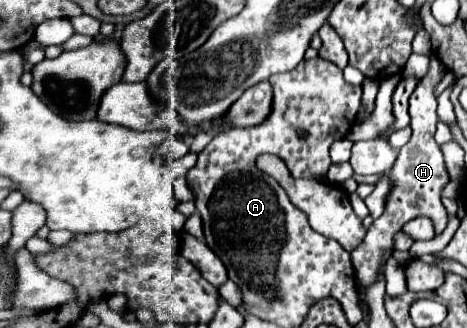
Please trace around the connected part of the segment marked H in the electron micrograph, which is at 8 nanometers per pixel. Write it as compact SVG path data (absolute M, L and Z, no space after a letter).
M433 57L427 77L417 83L415 91L409 97L409 115L411 115L413 135L409 139L409 143L401 147L399 157L387 175L391 181L391 191L385 201L385 211L377 221L373 221L373 225L369 227L361 245L351 253L353 267L357 273L357 283L361 287L365 287L365 285L369 285L369 281L373 281L373 273L377 273L381 253L385 249L393 249L393 233L397 233L407 221L411 221L415 217L429 217L435 225L435 233L441 233L447 227L449 217L447 217L445 207L441 205L441 191L449 183L449 175L447 175L441 147L433 139L435 127L437 127L437 99L433 95L433 89L443 75L445 75L445 69L441 69L441 61Z

